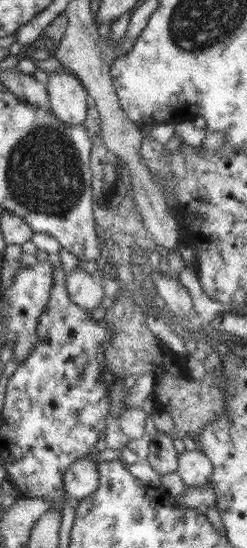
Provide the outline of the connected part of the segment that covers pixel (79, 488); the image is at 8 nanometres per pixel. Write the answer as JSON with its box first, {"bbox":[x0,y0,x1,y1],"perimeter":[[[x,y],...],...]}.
{"bbox":[63,457,99,500],"perimeter":[[[84,457],[72,463],[63,476],[66,495],[78,500],[94,493],[99,484],[95,463],[87,460]]]}

